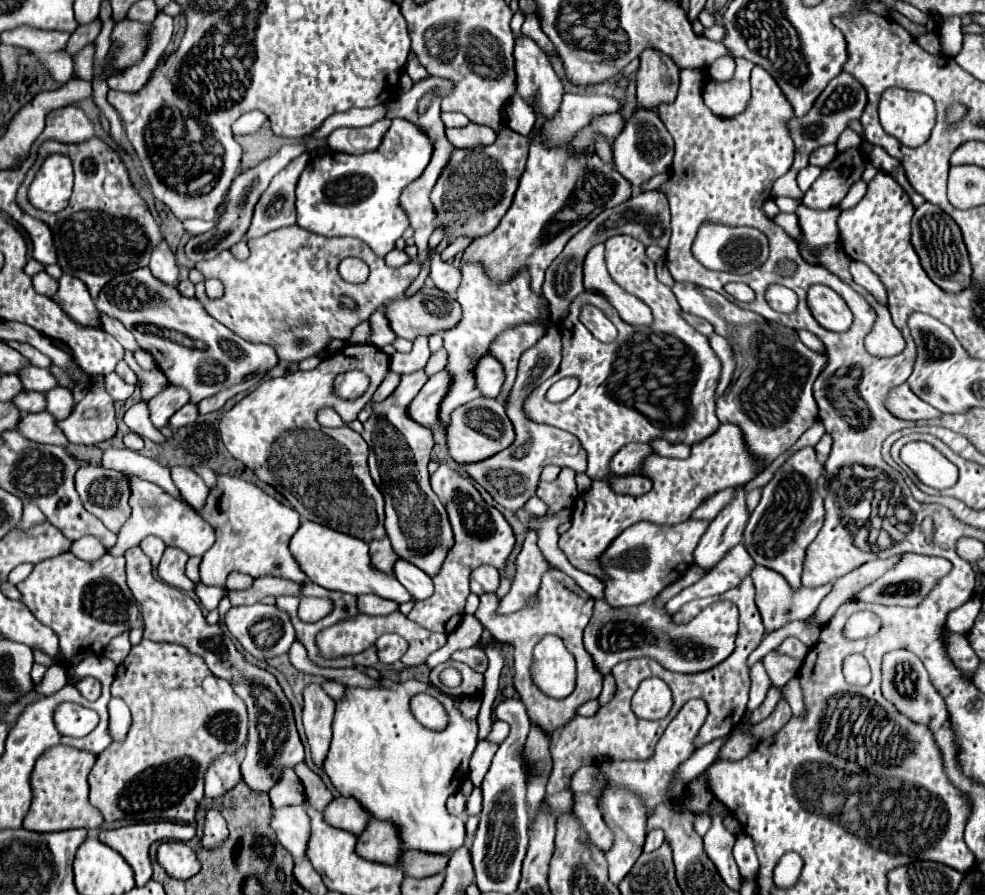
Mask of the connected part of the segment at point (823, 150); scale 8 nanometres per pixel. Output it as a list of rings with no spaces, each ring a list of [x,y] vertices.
[[[826,145],[826,147],[818,147],[812,155],[810,155],[810,165],[816,167],[826,167],[834,157],[836,157],[836,147],[834,145]]]

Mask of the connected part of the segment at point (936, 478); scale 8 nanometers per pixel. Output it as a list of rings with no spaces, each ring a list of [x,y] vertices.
[[[912,441],[904,445],[900,457],[928,487],[946,489],[958,479],[958,469],[940,451],[924,441]]]

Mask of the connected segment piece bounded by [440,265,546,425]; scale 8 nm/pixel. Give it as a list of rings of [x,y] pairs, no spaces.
[[[464,265],[462,267],[462,283],[456,293],[458,293],[458,303],[462,305],[462,321],[456,325],[456,329],[448,329],[448,331],[440,333],[444,339],[444,349],[448,351],[446,369],[450,373],[454,373],[454,383],[450,387],[450,393],[446,395],[446,399],[440,405],[440,419],[444,421],[444,425],[448,423],[450,413],[456,407],[460,407],[480,395],[480,391],[474,387],[472,371],[474,371],[476,361],[480,357],[488,355],[490,341],[508,327],[538,319],[540,317],[538,309],[542,303],[546,303],[530,291],[530,279],[526,273],[518,273],[510,283],[494,285],[484,275],[484,269],[480,265]]]

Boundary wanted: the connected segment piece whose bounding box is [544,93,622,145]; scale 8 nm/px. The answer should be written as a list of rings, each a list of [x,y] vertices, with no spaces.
[[[564,93],[564,101],[560,105],[560,111],[554,115],[552,121],[544,125],[544,137],[548,145],[560,145],[568,137],[572,137],[578,129],[584,129],[594,121],[594,117],[602,117],[606,113],[616,113],[620,109],[620,101],[614,97],[602,97],[602,95],[574,95]]]

